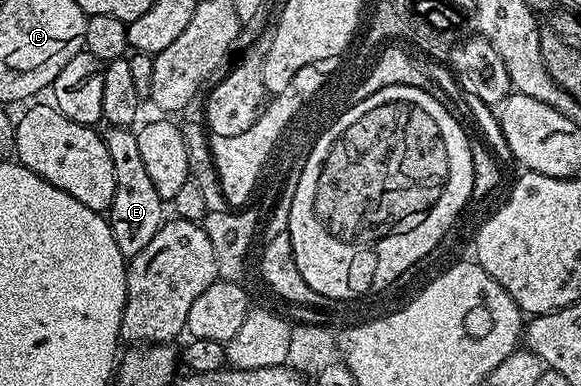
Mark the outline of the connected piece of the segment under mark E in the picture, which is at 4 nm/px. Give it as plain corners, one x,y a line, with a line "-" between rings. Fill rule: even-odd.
108,127
105,132
109,158
113,158
113,170
117,174
117,190
109,209
111,233
124,258
136,256
153,239
153,234
165,222
163,201
153,187
153,181
145,171
141,150
137,147
137,135
130,127
-
132,131
132,132
131,132

